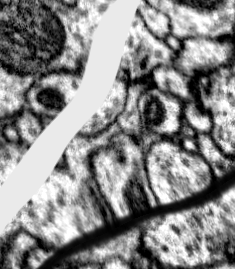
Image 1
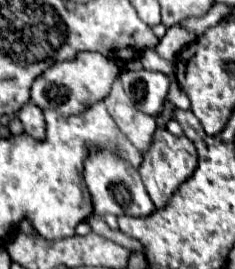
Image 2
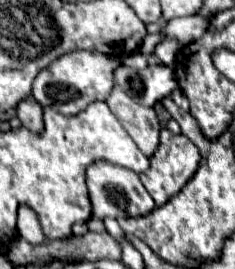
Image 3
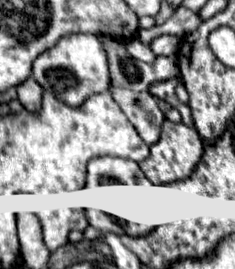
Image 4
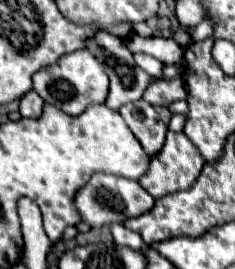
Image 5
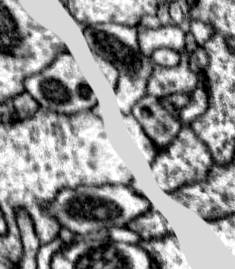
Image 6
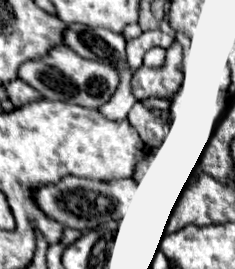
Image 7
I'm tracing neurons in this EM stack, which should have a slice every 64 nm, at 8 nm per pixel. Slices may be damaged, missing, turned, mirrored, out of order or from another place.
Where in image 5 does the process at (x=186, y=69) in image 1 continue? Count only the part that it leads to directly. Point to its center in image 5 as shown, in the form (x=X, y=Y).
(x=166, y=50)

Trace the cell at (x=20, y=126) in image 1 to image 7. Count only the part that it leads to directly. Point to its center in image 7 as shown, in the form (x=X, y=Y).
(x=19, y=93)

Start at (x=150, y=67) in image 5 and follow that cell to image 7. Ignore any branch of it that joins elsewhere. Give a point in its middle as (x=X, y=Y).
(x=156, y=58)

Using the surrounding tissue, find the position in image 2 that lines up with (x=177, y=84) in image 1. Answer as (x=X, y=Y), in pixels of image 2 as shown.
(x=160, y=67)

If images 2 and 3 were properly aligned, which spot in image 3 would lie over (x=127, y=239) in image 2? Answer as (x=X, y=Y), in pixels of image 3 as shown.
(x=127, y=239)

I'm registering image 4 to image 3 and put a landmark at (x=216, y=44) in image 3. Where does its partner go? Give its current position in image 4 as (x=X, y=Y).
(x=216, y=28)

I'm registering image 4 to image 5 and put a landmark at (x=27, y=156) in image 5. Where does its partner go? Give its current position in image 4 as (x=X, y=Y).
(x=27, y=153)

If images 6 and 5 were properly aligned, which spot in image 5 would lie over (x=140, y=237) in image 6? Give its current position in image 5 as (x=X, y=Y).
(x=143, y=235)

